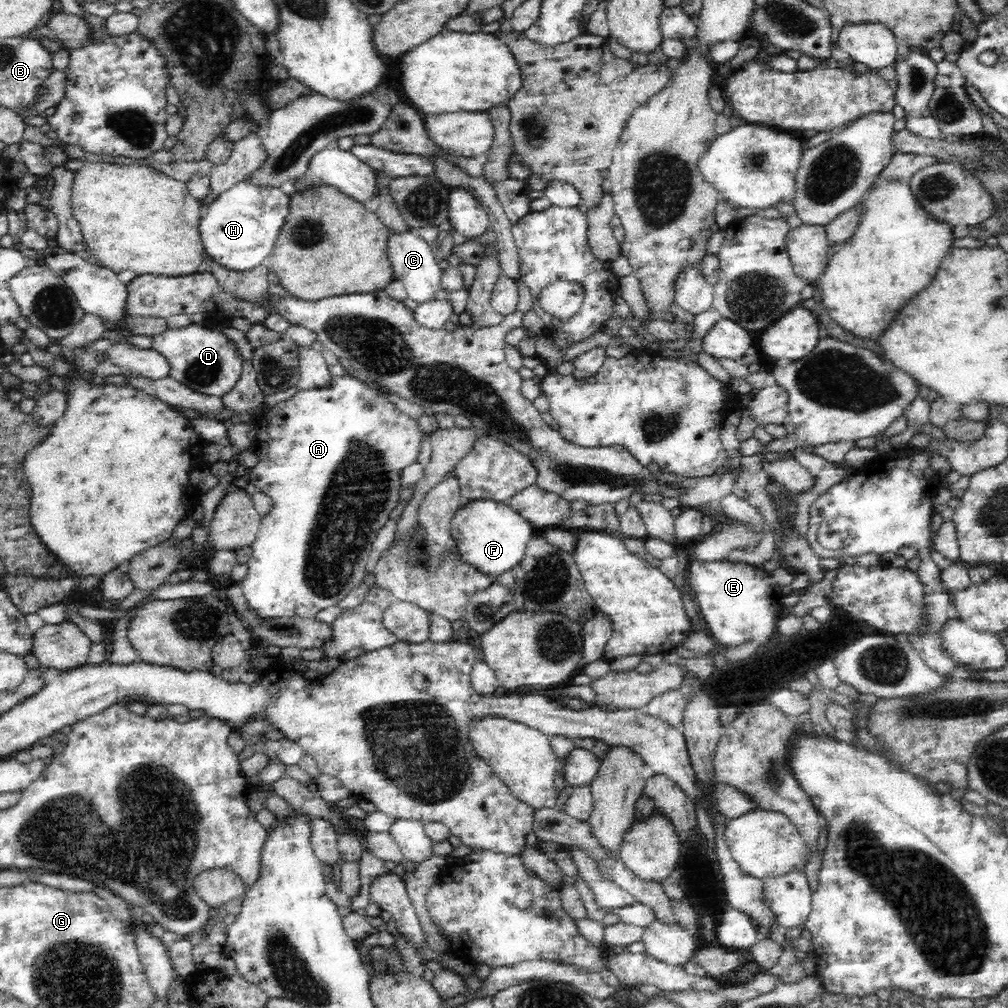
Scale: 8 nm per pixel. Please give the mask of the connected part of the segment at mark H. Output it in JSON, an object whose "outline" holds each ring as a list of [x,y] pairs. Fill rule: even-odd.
{"outline":[[[250,178],[235,183],[229,190],[222,191],[222,194],[219,194],[202,213],[199,222],[199,233],[205,252],[218,264],[230,270],[250,270],[255,266],[262,265],[275,247],[282,226],[286,222],[290,203],[290,195],[282,192],[280,187],[258,185],[258,183],[250,181]]]}

